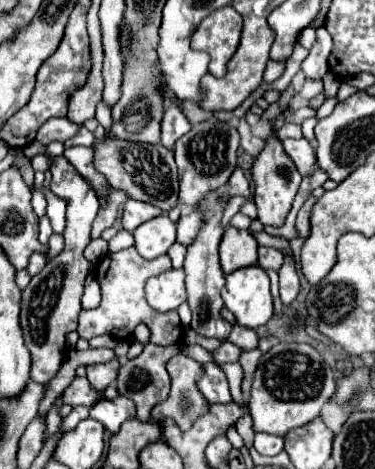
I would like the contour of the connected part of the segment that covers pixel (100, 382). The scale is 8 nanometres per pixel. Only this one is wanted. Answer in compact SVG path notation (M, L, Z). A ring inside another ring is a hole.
M115 357L115 359L109 361L109 363L89 365L89 367L87 367L87 379L89 379L89 383L91 383L95 389L103 391L111 381L117 379L117 371L119 371L119 361L117 361L117 357Z

